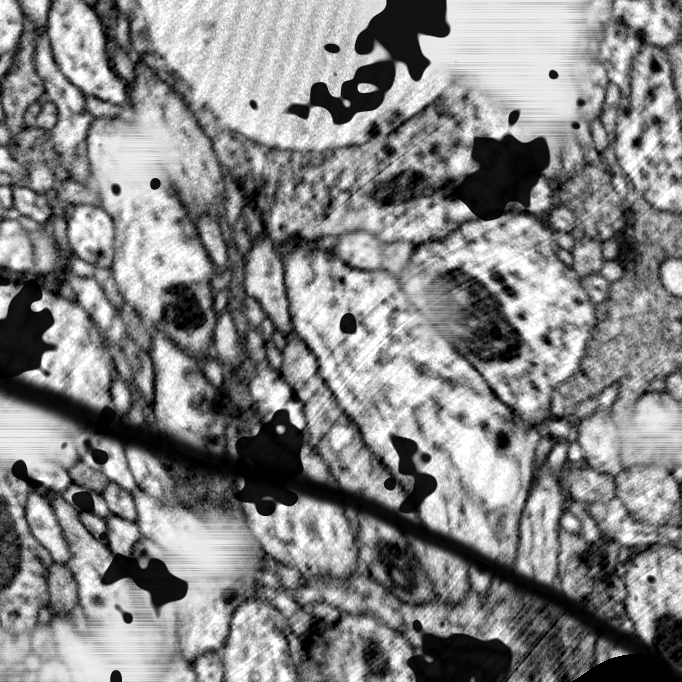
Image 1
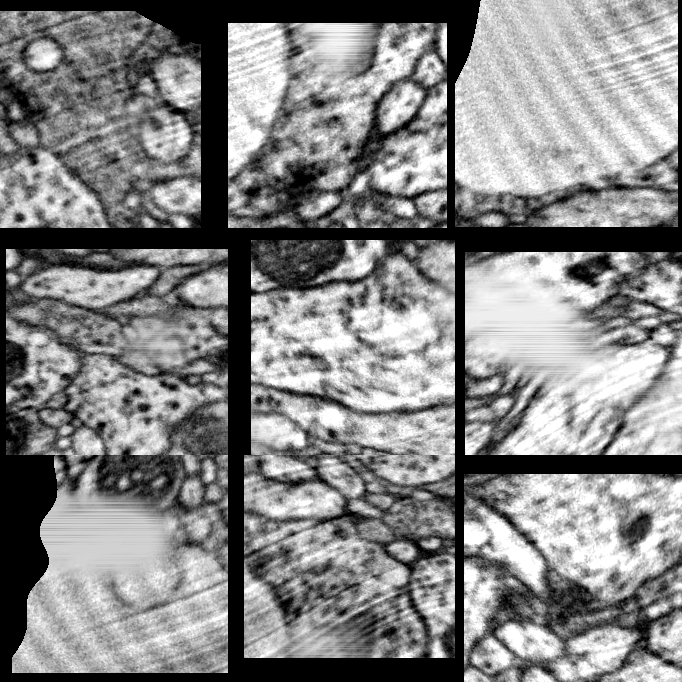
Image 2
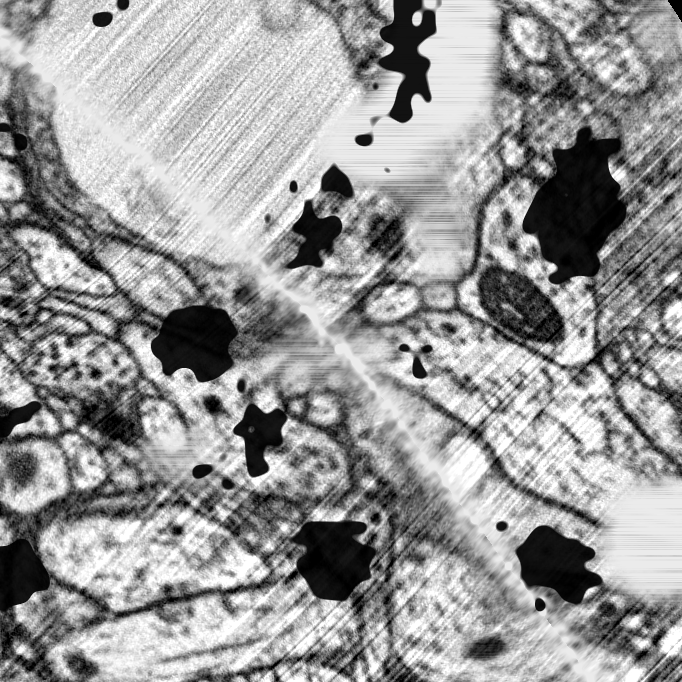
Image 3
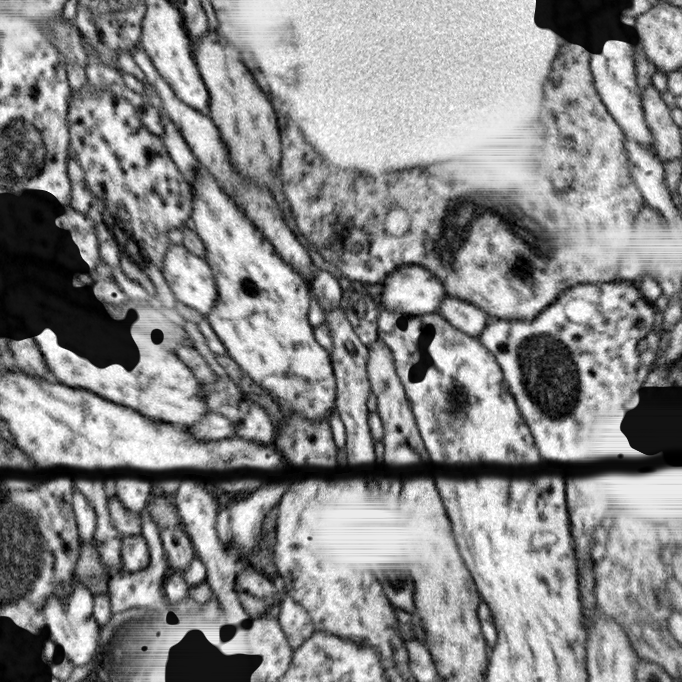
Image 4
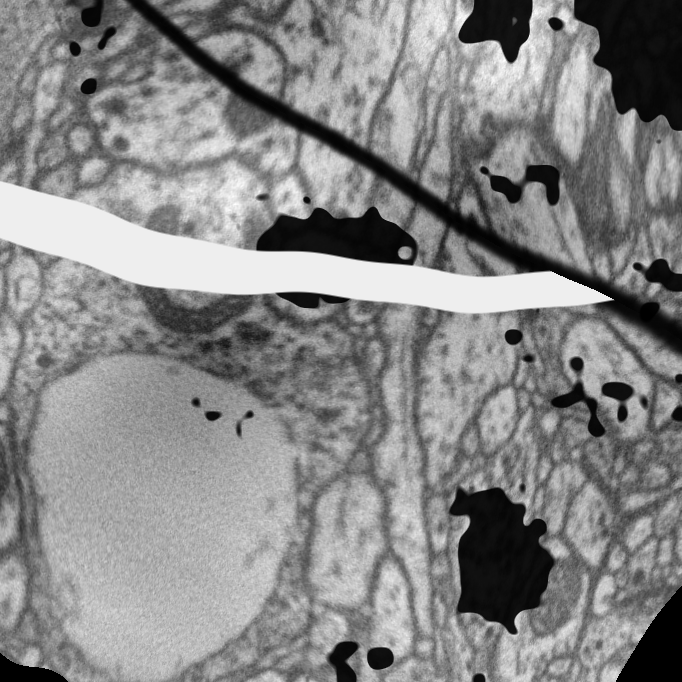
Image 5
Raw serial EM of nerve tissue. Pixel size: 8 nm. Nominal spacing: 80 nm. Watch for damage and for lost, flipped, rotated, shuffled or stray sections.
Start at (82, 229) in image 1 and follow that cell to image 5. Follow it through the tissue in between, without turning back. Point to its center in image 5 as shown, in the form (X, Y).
(497, 418)

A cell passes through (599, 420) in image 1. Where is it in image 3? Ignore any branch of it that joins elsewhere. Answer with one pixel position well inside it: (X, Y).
(681, 373)

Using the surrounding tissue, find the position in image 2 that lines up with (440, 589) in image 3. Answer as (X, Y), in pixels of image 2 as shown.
(568, 493)

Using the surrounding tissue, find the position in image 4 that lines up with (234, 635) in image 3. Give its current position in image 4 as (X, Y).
(129, 457)

